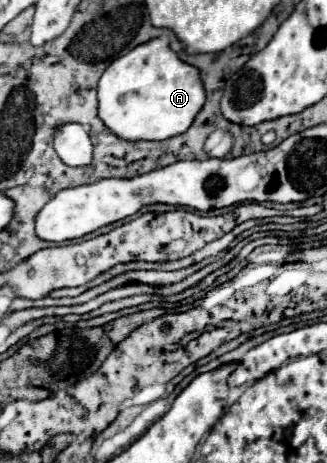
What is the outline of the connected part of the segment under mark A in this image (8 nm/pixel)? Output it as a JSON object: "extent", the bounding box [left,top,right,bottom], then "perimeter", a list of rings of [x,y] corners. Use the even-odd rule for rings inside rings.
{"extent":[97,38,205,142],"perimeter":[[[155,38],[145,44],[139,44],[129,54],[113,60],[103,72],[97,88],[99,98],[99,118],[115,136],[121,140],[137,142],[137,140],[167,140],[177,134],[183,134],[191,124],[197,112],[205,102],[205,90],[199,80],[197,68],[181,62],[177,54],[169,48],[167,38]]]}

